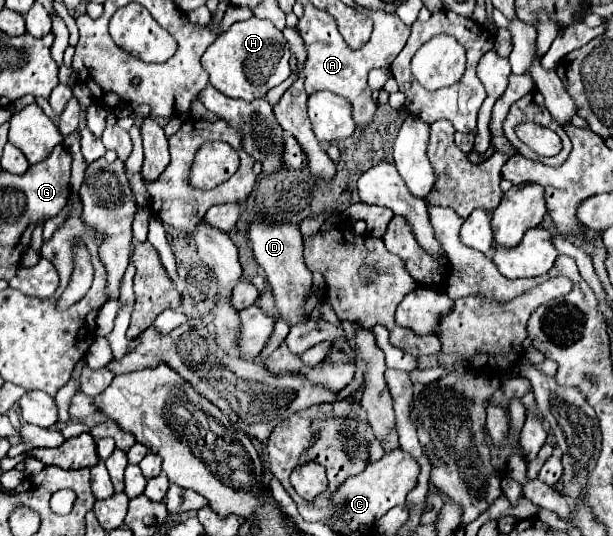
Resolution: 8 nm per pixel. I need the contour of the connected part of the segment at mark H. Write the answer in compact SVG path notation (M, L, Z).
M246 19L234 23L202 55L202 67L210 75L210 85L232 99L254 101L290 77L290 47L280 29L264 19Z

